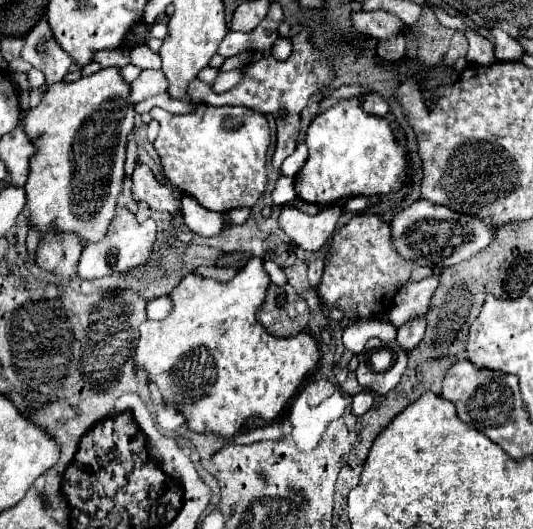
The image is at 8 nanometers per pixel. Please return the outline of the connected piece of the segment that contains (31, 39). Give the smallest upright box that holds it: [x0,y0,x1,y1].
[22,18,72,104]

